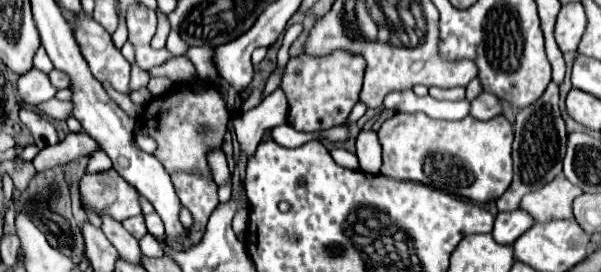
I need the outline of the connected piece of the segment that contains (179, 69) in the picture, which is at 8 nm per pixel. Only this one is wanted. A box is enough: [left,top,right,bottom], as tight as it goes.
[148,57,196,83]

